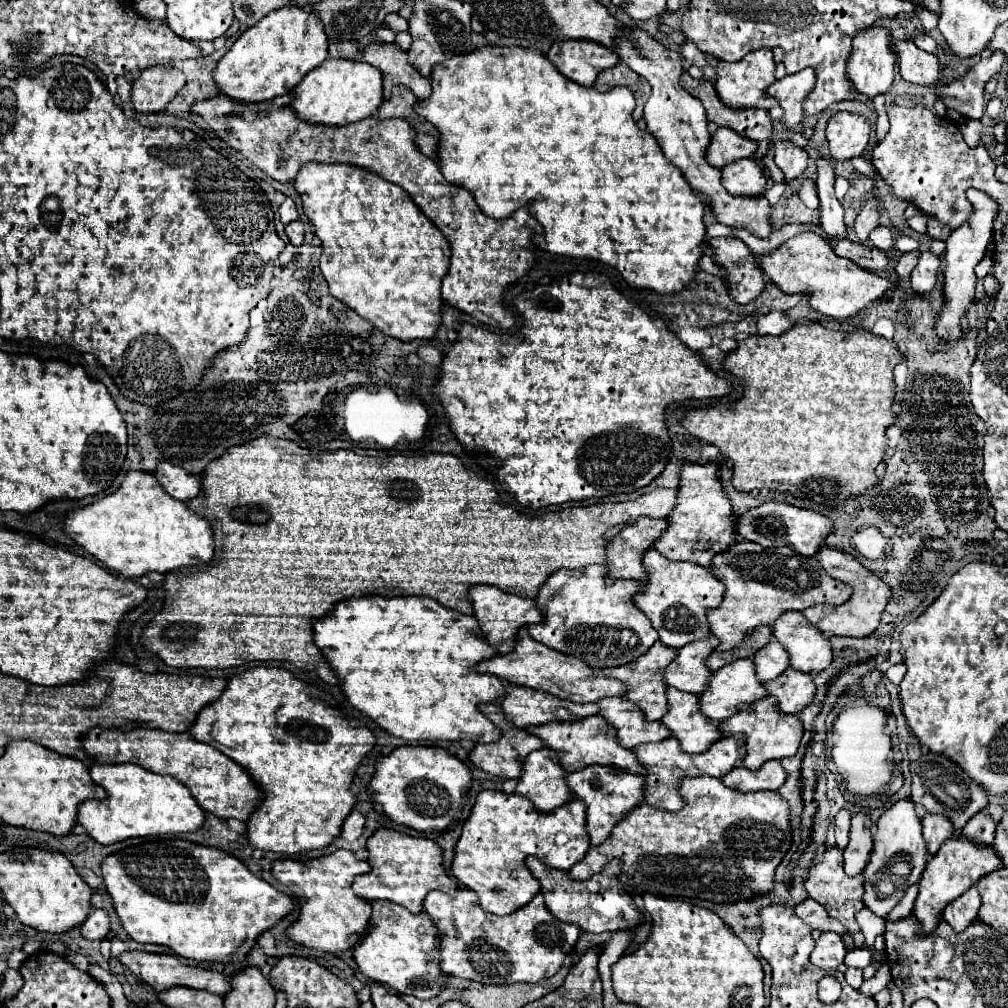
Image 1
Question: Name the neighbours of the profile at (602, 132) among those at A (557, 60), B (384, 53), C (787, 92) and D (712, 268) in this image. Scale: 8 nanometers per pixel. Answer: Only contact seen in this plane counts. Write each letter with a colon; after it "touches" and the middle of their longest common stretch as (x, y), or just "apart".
A: touches (565, 75)
B: touches (431, 91)
C: apart
D: touches (698, 262)

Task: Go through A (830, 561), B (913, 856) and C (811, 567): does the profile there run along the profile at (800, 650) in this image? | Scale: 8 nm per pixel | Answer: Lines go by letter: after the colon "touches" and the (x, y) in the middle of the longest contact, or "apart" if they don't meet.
A: touches (812, 625)
B: apart
C: touches (782, 613)

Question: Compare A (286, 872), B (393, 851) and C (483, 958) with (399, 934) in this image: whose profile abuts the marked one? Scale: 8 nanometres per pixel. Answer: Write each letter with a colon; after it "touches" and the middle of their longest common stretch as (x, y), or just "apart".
A: touches (367, 925)
B: touches (397, 904)
C: touches (437, 942)

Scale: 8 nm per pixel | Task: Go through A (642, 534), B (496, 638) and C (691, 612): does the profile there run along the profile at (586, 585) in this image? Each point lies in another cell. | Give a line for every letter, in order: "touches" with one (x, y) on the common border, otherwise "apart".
A: touches (615, 579)
B: touches (538, 611)
C: touches (642, 611)

